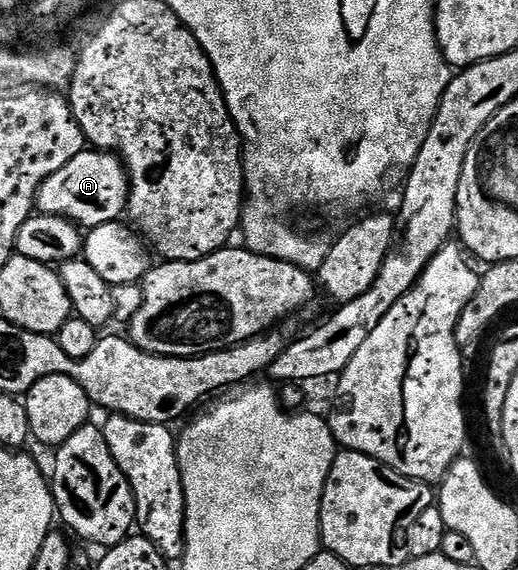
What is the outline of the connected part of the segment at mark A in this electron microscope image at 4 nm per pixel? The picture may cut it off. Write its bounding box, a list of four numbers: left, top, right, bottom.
[37,149,130,229]

